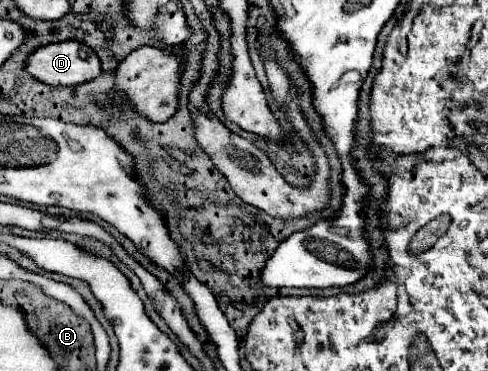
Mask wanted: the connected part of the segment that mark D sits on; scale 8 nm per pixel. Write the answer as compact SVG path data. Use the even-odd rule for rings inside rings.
M62 41L62 43L50 43L50 45L44 45L44 47L38 47L36 51L32 51L28 55L26 71L34 79L38 79L40 83L46 83L46 85L52 85L52 87L86 83L86 81L92 81L94 77L98 77L102 73L96 53L88 45L82 45L78 41ZM82 53L86 53L86 57L82 57Z

